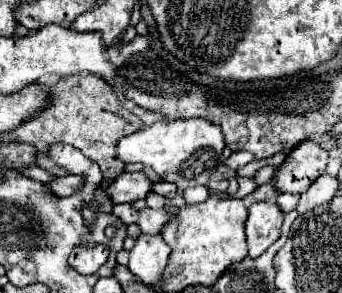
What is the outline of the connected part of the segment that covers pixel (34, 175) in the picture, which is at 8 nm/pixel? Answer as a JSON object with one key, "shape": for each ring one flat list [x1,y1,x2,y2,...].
{"shape":[[34,166,34,168,22,168,20,172,24,176,28,176,28,178,32,178,32,180,38,180,38,182,44,182,44,184,50,184,50,180,54,180,54,176,50,172,46,172,44,168,38,168,38,166]]}

